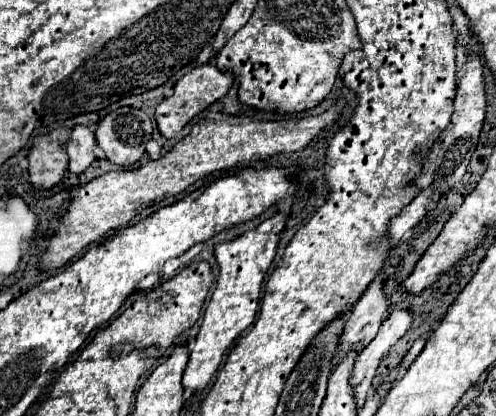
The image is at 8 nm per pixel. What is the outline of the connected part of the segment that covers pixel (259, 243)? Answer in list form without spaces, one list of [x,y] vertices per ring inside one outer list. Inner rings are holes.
[[[279,212],[279,214],[263,220],[257,228],[237,236],[235,240],[215,246],[219,278],[217,278],[217,286],[211,296],[211,302],[205,308],[203,324],[197,334],[195,346],[189,354],[189,362],[187,362],[185,376],[183,376],[183,386],[187,390],[193,390],[193,392],[203,390],[205,384],[217,372],[217,368],[223,360],[223,354],[233,344],[233,340],[255,322],[259,298],[261,298],[261,284],[263,284],[267,268],[271,266],[271,262],[277,254],[279,234],[285,228],[285,220],[287,220],[287,216]]]

